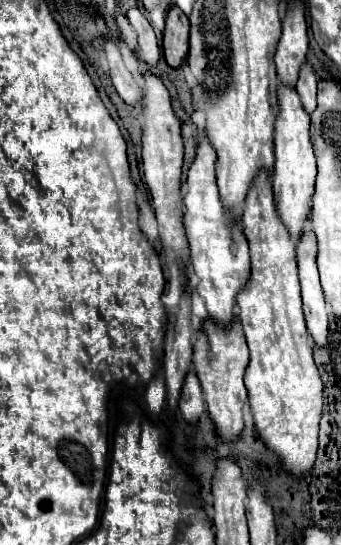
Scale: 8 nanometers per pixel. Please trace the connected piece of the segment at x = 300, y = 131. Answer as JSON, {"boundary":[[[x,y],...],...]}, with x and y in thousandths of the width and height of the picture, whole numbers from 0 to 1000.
{"boundary":[[[812,158],[812,187],[818,187],[818,209],[806,224],[806,316],[801,316],[801,352],[812,385],[848,418],[859,437],[877,437],[900,407],[900,393],[912,389],[912,360],[918,360],[918,338],[924,338],[924,283],[906,257],[906,209],[889,202],[889,191],[877,187],[877,172],[859,165],[859,158]]]}

